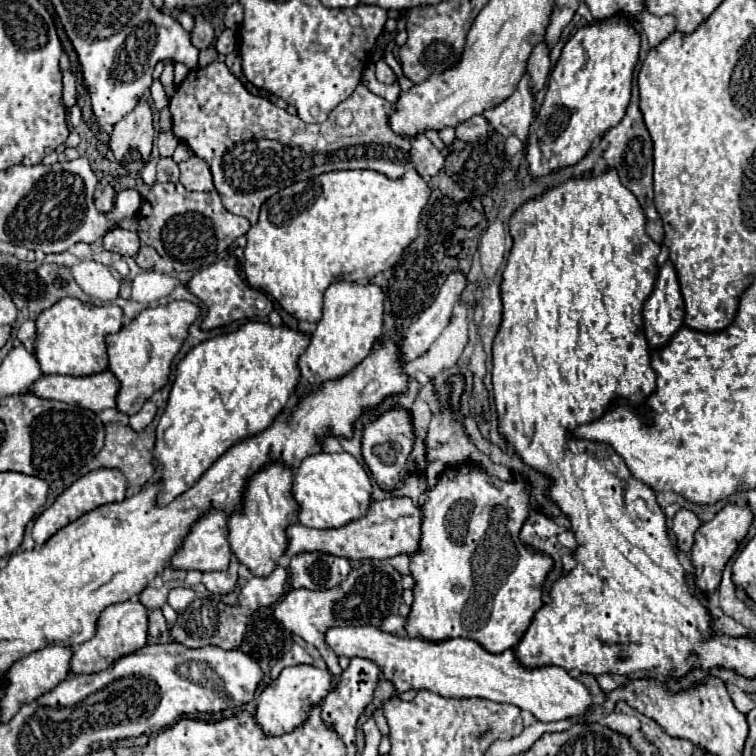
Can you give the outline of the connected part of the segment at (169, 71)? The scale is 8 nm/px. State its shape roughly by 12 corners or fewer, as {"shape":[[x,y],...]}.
{"shape":[[164,66],[160,82],[166,98],[174,94],[174,66]]}

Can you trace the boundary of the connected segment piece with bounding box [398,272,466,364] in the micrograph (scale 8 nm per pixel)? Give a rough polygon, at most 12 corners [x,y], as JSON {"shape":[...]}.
{"shape":[[448,276],[436,302],[404,332],[400,360],[424,354],[448,326],[466,286]]}

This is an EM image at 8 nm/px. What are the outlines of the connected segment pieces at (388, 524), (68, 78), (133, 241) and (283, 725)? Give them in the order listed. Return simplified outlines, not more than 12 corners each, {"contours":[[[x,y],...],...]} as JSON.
{"contours":[[[372,502],[340,528],[286,528],[286,556],[348,560],[412,554],[420,508]],[[64,72],[62,102],[66,108],[76,104],[76,78]],[[114,228],[104,236],[104,248],[122,256],[136,256],[136,232]],[[284,668],[258,698],[266,736],[302,726],[330,692],[330,672]]]}

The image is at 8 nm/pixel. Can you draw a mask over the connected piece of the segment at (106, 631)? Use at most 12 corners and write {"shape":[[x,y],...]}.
{"shape":[[108,606],[74,648],[72,674],[106,670],[146,646],[146,608]]}

